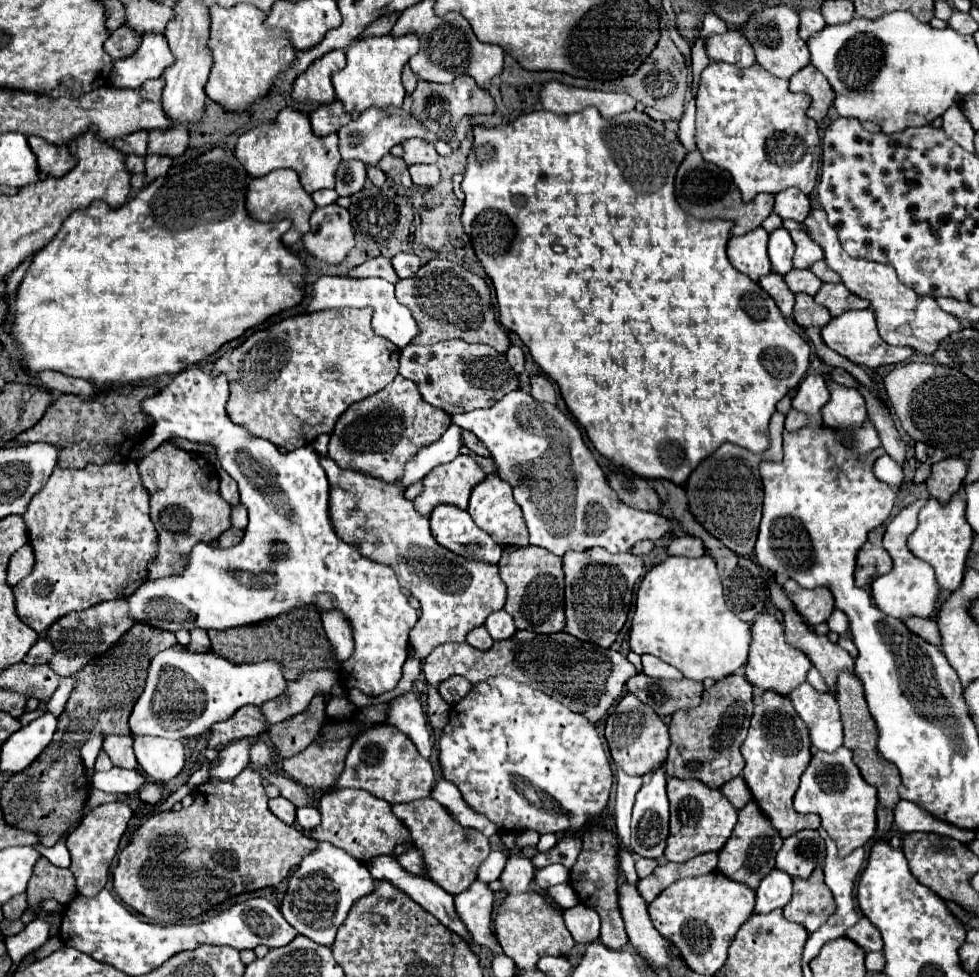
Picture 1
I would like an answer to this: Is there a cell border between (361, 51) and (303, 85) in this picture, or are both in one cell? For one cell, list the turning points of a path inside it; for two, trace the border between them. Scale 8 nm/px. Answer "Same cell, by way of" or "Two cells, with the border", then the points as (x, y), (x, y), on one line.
Two cells, with the border (336, 100), (336, 95), (332, 86), (331, 77), (334, 72), (342, 71), (346, 67), (347, 60), (345, 57), (345, 49)

